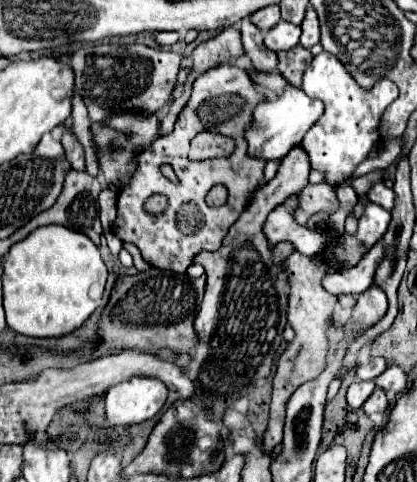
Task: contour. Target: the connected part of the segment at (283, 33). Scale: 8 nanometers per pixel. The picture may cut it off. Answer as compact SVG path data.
M281 20L279 24L275 24L267 34L265 34L265 46L273 52L281 52L281 50L291 50L293 46L299 44L299 36L301 36L301 28L293 26L291 22Z

